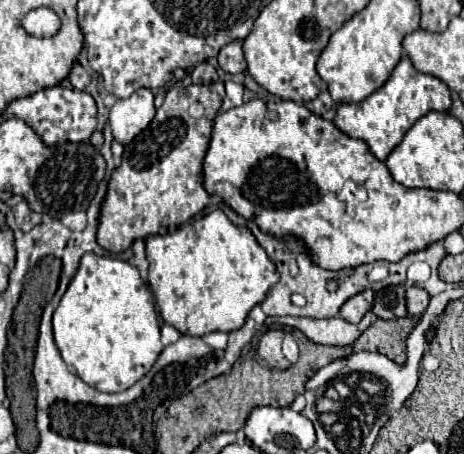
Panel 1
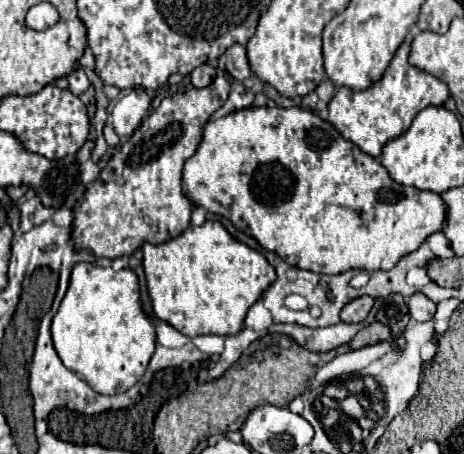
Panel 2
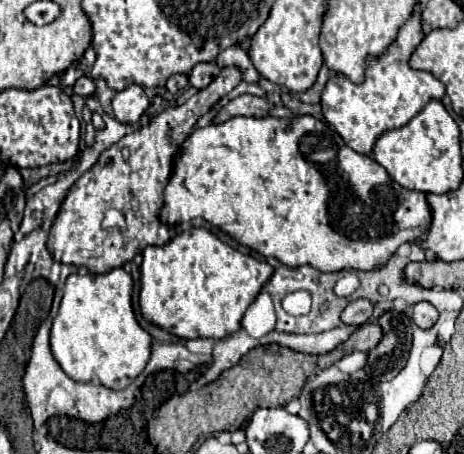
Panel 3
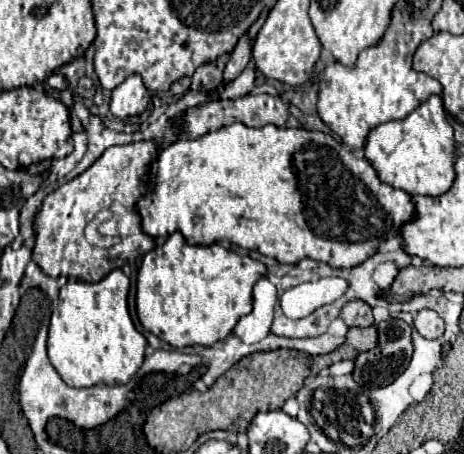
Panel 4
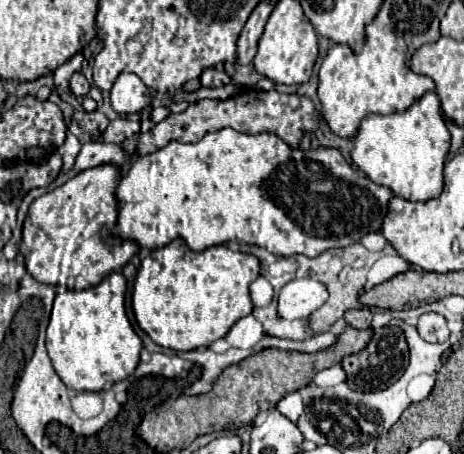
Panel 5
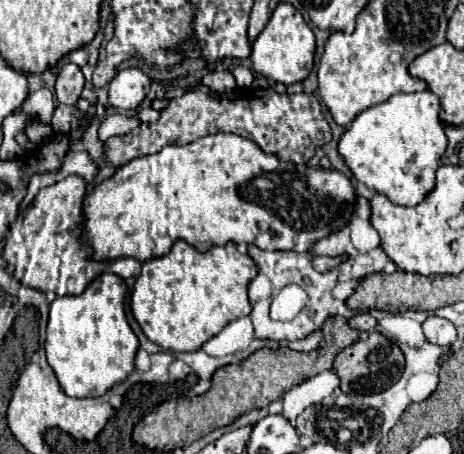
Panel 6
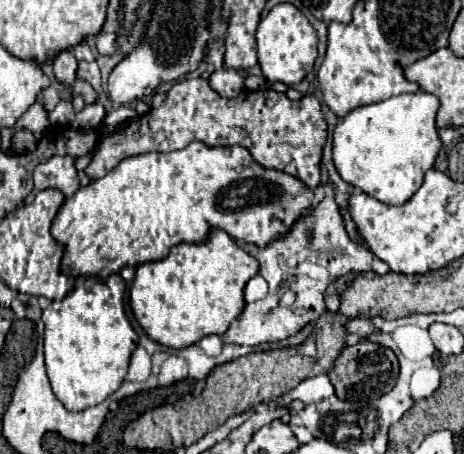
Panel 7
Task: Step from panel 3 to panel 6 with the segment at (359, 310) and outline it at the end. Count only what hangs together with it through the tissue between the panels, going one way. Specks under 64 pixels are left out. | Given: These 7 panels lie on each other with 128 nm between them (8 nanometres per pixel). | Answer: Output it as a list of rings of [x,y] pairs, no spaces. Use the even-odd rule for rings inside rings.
[[[358,312],[358,314],[354,314],[350,320],[348,320],[348,324],[352,326],[352,328],[356,328],[356,330],[360,330],[360,332],[370,332],[370,330],[374,330],[376,328],[376,318],[372,318],[368,312]]]

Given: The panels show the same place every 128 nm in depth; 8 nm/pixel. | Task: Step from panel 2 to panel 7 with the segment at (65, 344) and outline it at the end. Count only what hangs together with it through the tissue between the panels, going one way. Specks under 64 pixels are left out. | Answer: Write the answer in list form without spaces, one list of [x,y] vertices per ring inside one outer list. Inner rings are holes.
[[[110,274],[104,280],[80,278],[62,300],[50,304],[44,334],[46,370],[56,398],[72,412],[100,404],[124,382],[130,356],[138,344],[124,312],[124,288],[120,274]]]

